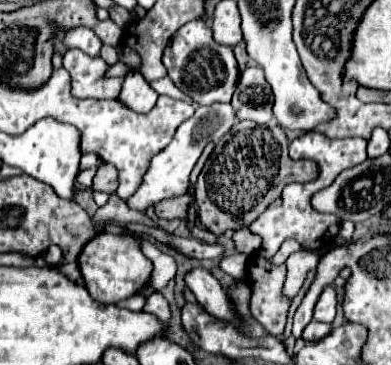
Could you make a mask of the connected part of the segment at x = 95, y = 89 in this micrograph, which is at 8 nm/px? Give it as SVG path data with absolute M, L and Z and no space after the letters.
M67 50L63 54L63 68L69 72L71 76L71 94L75 98L117 98L117 92L121 90L121 80L123 78L111 78L111 80L105 80L103 78L103 72L107 68L107 64L101 60L101 58L91 58L91 56L85 56L81 50Z

